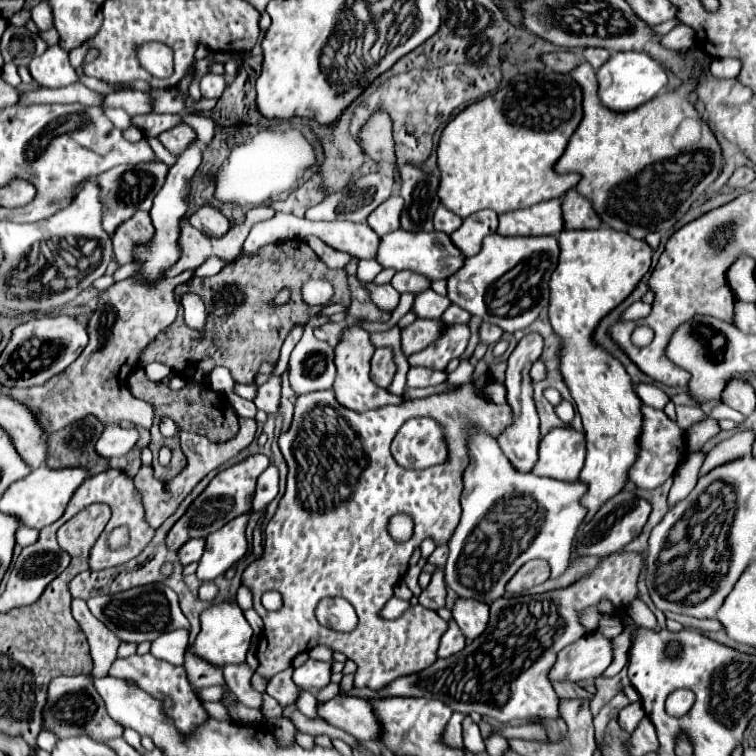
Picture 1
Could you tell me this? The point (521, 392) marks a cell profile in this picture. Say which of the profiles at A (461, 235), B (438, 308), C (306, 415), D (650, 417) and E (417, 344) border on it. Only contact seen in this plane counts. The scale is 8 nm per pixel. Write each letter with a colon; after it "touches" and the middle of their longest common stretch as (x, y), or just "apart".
A: apart
B: apart
C: touches (511, 422)
D: apart
E: apart

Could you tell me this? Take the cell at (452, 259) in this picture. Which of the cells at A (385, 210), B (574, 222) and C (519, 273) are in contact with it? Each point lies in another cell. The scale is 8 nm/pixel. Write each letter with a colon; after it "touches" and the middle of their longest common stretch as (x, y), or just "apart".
A: touches (389, 232)
B: apart
C: touches (457, 270)

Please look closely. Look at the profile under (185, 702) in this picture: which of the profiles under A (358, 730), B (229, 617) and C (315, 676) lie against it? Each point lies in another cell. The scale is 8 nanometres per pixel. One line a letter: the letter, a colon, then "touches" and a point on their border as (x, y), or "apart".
A: apart
B: apart
C: apart

